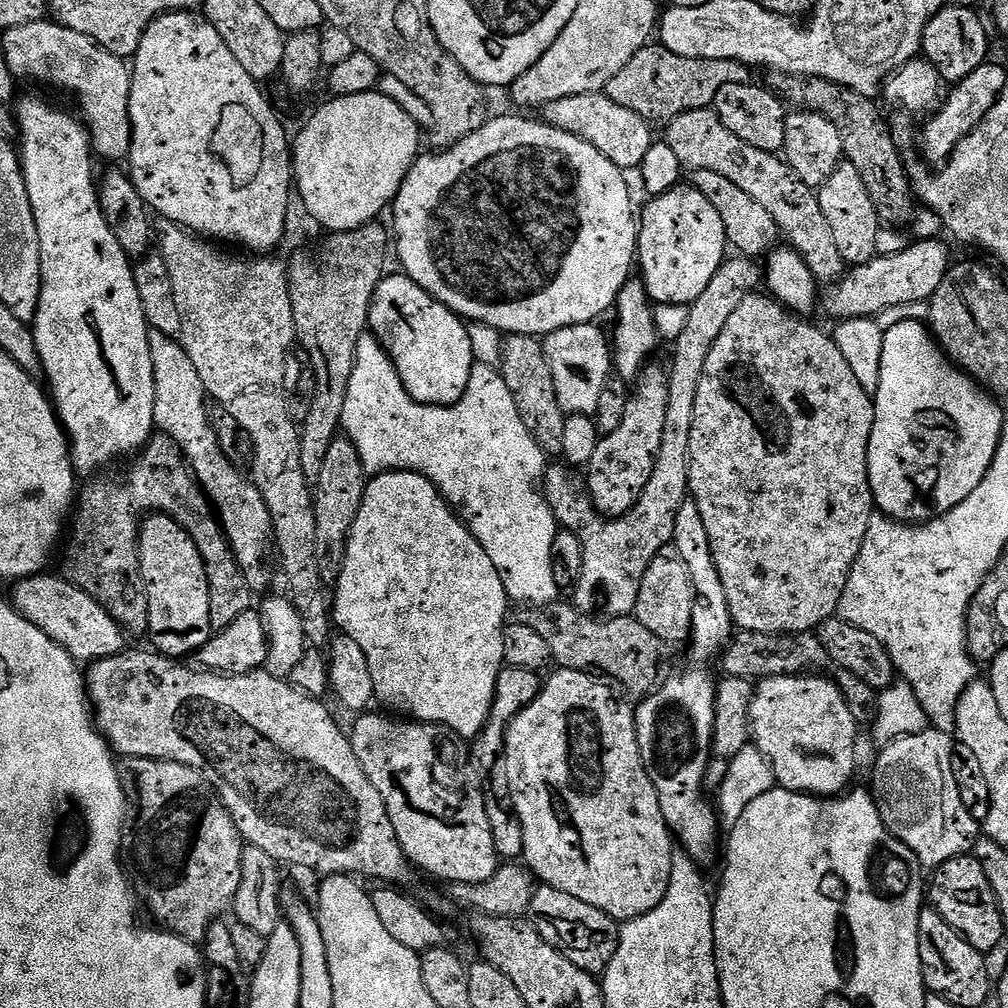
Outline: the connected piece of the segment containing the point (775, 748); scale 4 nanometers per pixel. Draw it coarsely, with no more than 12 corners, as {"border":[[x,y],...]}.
{"border":[[835,679],[759,681],[754,747],[779,787],[831,798],[858,725]]}

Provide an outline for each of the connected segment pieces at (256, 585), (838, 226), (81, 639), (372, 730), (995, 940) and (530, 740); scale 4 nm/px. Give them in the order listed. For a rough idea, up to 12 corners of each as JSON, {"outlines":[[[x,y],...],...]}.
{"outlines":[[[149,331],[155,427],[184,451],[248,584],[268,584],[272,515],[216,445],[179,339]],[[841,162],[818,189],[848,266],[870,262],[882,221],[862,174]],[[63,575],[11,585],[22,618],[77,662],[125,651],[126,633]],[[361,715],[350,739],[417,869],[498,857],[461,737]],[[975,855],[941,864],[931,907],[991,954],[1006,929]],[[560,668],[504,734],[541,885],[623,922],[674,837],[635,715]]]}

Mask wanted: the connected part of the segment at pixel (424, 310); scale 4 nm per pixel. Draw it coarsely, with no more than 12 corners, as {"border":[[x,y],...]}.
{"border":[[403,274],[385,275],[371,335],[419,404],[457,404],[468,327]]}

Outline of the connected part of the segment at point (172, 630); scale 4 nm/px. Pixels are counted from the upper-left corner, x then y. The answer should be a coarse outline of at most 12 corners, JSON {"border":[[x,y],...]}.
{"border":[[163,514],[140,526],[151,647],[199,653],[214,635],[206,566]]}

